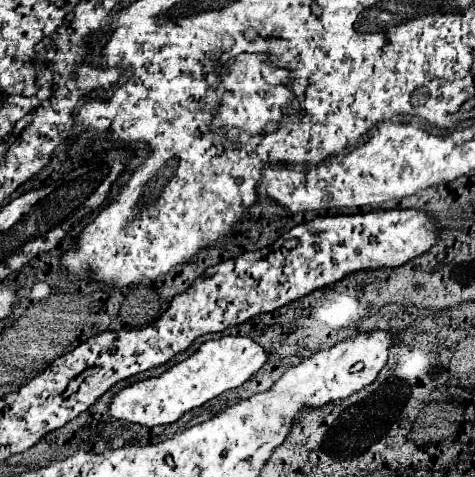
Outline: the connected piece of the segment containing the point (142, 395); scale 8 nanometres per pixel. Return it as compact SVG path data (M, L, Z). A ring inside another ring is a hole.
M228 335L216 341L206 341L192 357L170 367L160 377L138 381L118 391L108 405L108 415L114 419L124 419L128 423L140 423L148 427L174 423L186 411L196 409L206 401L222 395L224 391L246 383L266 363L266 357L266 351L248 337Z

